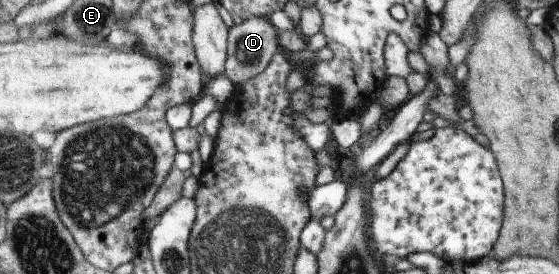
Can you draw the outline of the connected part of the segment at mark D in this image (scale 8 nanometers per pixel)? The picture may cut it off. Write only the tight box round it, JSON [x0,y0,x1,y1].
[226,16,282,84]

